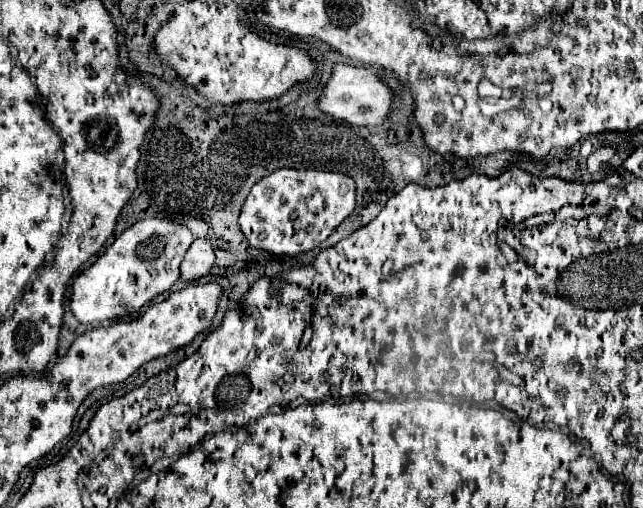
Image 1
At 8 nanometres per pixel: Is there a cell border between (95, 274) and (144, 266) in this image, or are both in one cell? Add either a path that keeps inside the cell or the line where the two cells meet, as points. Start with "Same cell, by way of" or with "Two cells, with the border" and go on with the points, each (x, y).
Same cell, by way of (134, 266)

